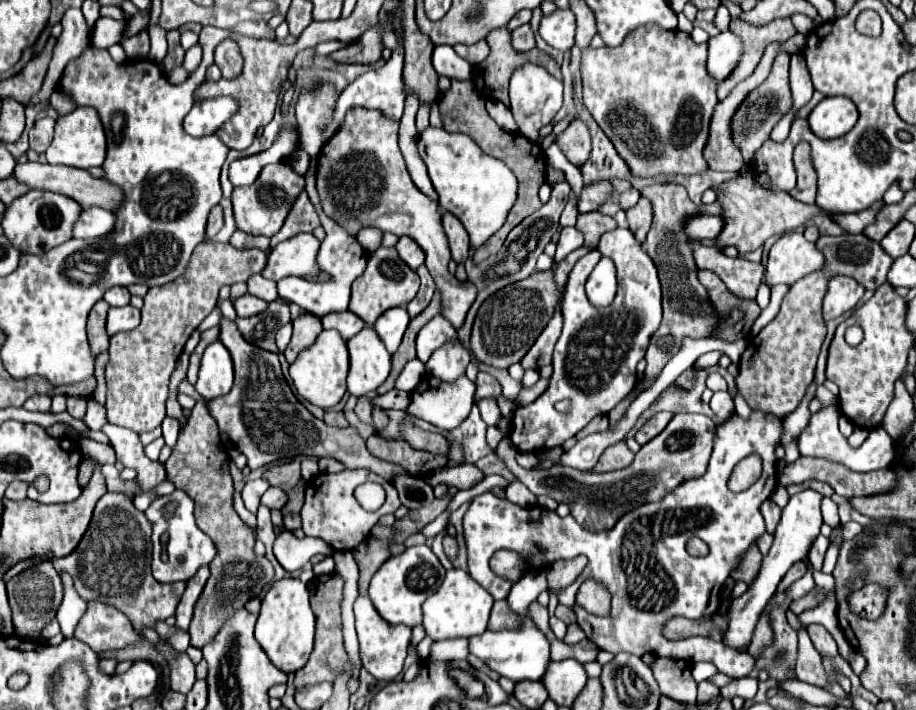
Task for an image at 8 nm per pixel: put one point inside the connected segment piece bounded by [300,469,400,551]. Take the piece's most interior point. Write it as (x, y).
(331, 513)

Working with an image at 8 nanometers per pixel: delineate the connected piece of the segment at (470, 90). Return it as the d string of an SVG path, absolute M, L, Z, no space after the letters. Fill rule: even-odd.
M456 79L452 81L452 87L450 87L446 93L442 93L442 97L438 99L440 117L442 117L442 127L444 127L446 131L464 133L464 135L472 137L484 153L506 161L508 167L516 173L518 183L520 183L518 199L516 199L514 207L512 207L512 211L510 211L510 215L508 215L508 221L506 221L504 227L502 227L500 231L496 231L482 247L478 247L478 249L474 251L474 257L472 257L474 263L484 261L484 259L488 259L490 255L498 253L500 247L504 245L506 235L508 235L524 217L532 215L536 209L542 207L542 203L540 203L540 199L538 199L538 189L540 189L540 185L546 181L546 155L544 155L544 149L542 149L538 143L528 141L528 139L526 139L524 135L520 135L520 133L508 133L508 131L504 131L502 127L498 127L498 125L494 123L494 119L486 113L484 103L486 103L486 101L476 93L476 87L474 87L472 81L456 81Z

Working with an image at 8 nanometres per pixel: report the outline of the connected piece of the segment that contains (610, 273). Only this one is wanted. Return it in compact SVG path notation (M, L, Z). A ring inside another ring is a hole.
M602 257L586 281L586 295L594 307L608 307L616 295L616 267L610 257Z

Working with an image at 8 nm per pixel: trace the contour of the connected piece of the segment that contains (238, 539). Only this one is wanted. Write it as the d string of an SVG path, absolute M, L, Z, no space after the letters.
M198 401L186 425L180 429L180 437L176 441L176 447L172 449L172 455L164 463L164 467L168 469L168 479L176 485L176 489L182 489L196 503L196 523L218 549L214 561L210 563L210 577L204 585L200 599L194 605L194 617L188 629L192 645L198 649L202 649L208 641L212 641L212 637L216 637L220 625L224 625L232 611L242 609L252 597L258 597L264 585L274 579L272 563L266 557L254 553L254 529L248 527L232 507L234 487L228 463L230 457L220 441L218 425L210 417L208 403Z

